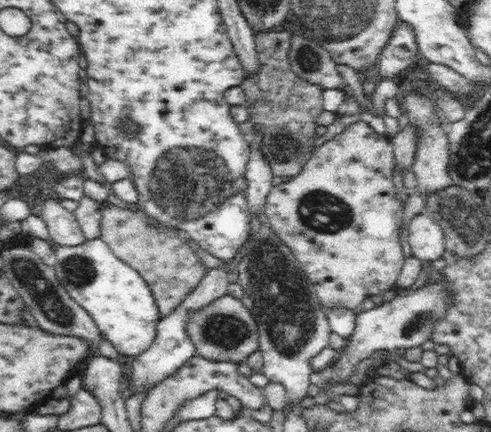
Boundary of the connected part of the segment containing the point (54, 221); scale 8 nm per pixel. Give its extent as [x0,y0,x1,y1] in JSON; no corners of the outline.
[41,199,87,247]

